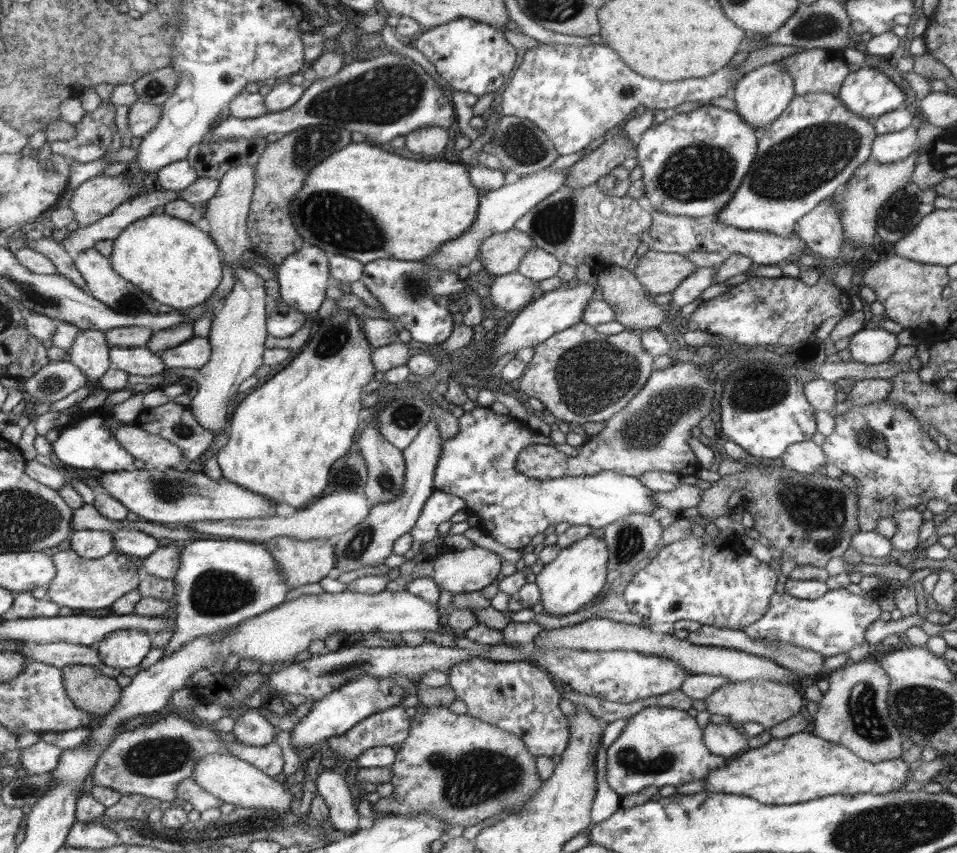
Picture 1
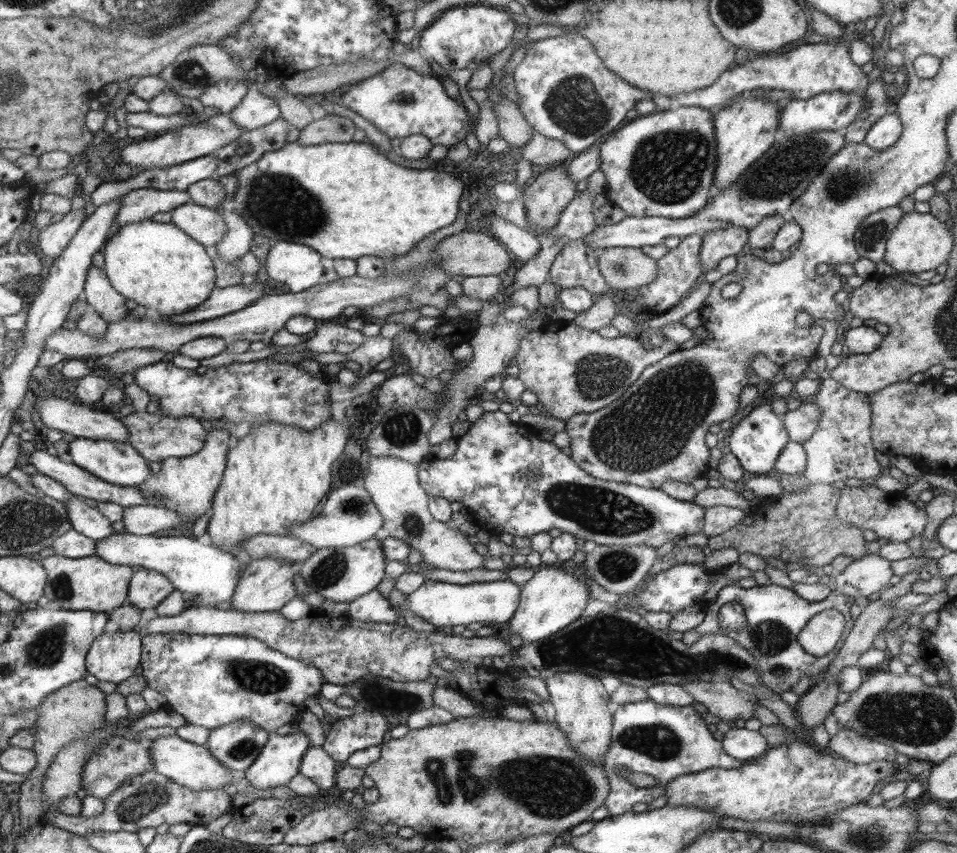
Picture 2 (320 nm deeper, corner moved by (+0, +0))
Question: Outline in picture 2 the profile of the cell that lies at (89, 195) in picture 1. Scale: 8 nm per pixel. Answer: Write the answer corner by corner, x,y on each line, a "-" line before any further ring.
84,209
70,211
62,220
50,223
39,233
38,246
45,258
51,256
55,260
63,254
63,250
71,243
76,232
83,226

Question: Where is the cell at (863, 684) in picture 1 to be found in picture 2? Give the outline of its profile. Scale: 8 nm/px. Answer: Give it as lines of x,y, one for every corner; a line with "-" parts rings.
841,728
838,734
831,737
828,750
854,764
870,764
875,761
893,762
897,753
892,745
872,740
849,728

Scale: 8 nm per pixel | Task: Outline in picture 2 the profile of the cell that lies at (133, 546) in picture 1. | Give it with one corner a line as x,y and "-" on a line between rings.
70,495
63,503
67,508
71,528
80,534
97,541
114,533
112,522
98,510
98,507
88,506
78,495

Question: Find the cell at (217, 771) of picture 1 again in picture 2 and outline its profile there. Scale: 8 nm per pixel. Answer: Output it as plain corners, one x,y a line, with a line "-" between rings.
178,735
160,736
149,746
151,762
156,772
167,776
175,784
195,789
196,792
222,790
226,784
237,784
243,775
235,774
224,768
219,760
212,756
210,749
205,745
194,744
192,741
182,740

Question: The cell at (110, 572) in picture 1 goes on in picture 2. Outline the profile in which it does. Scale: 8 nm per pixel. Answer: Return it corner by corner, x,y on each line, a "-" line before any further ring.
52,555
41,560
47,569
47,586
44,596
55,608
109,613
124,605
128,594
128,582
132,578
132,567
112,564
98,555
86,558
66,558

